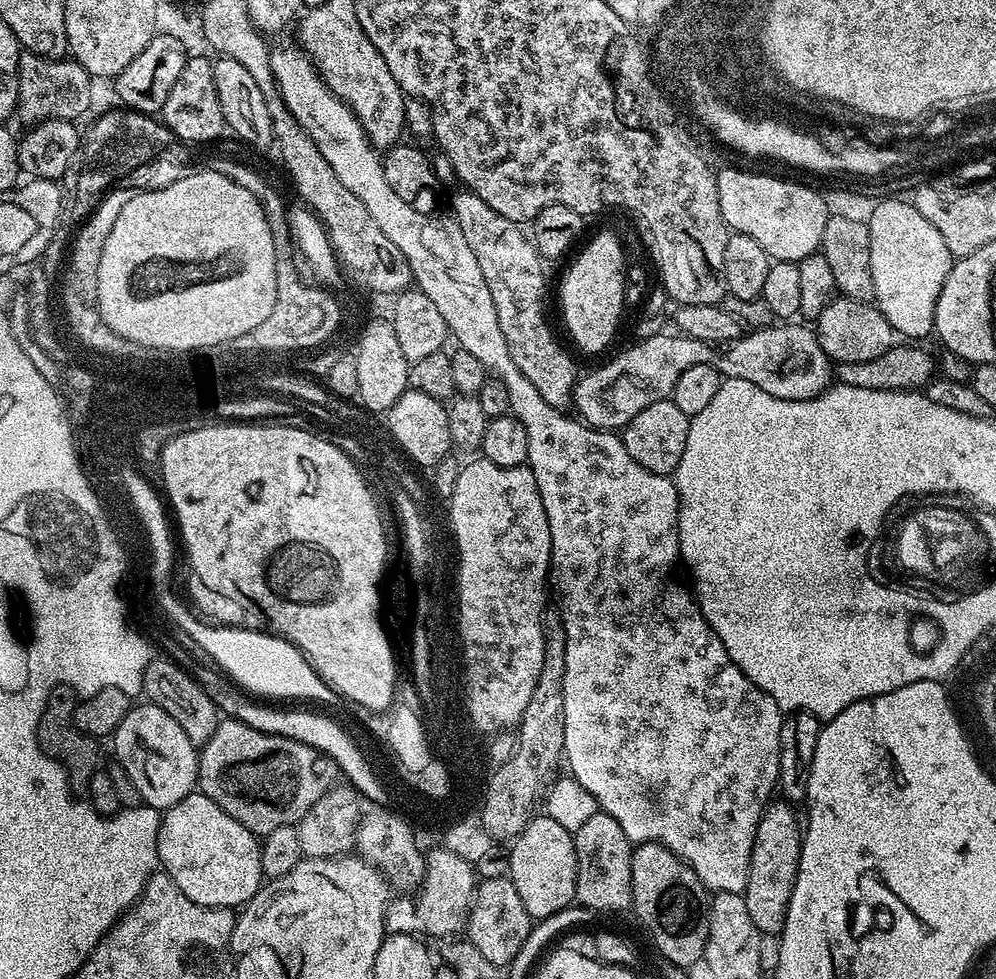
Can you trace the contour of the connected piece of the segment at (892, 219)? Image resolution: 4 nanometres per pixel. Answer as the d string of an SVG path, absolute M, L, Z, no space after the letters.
M884 198L878 204L872 217L866 220L870 234L870 270L876 295L874 303L901 337L916 338L912 336L924 336L927 332L929 335L936 322L938 296L950 274L954 258L942 242L942 234L938 234L933 224L916 209L915 203L903 204L900 198Z

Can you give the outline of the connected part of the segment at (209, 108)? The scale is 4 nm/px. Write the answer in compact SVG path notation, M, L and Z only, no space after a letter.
M192 54L185 59L182 74L178 74L178 79L174 81L159 115L177 141L189 140L192 144L204 144L207 140L216 140L220 135L225 135L226 125L214 86L212 60L207 55Z

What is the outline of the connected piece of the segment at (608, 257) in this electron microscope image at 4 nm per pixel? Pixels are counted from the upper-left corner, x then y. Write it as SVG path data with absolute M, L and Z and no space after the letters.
M600 232L580 253L575 253L576 261L564 272L564 277L560 280L560 312L564 315L564 324L568 327L568 332L572 335L572 340L584 352L600 352L616 336L616 327L620 324L620 315L624 312L624 288L626 289L626 261L624 262L624 248L620 245L620 240L612 232Z

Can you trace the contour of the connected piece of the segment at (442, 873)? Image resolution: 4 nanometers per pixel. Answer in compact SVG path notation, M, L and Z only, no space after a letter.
M438 846L438 849L427 853L425 876L417 889L415 904L408 896L396 896L400 898L393 897L388 902L383 916L385 933L428 934L444 936L443 938L457 935L457 931L461 931L467 923L477 883L473 863L444 846Z

